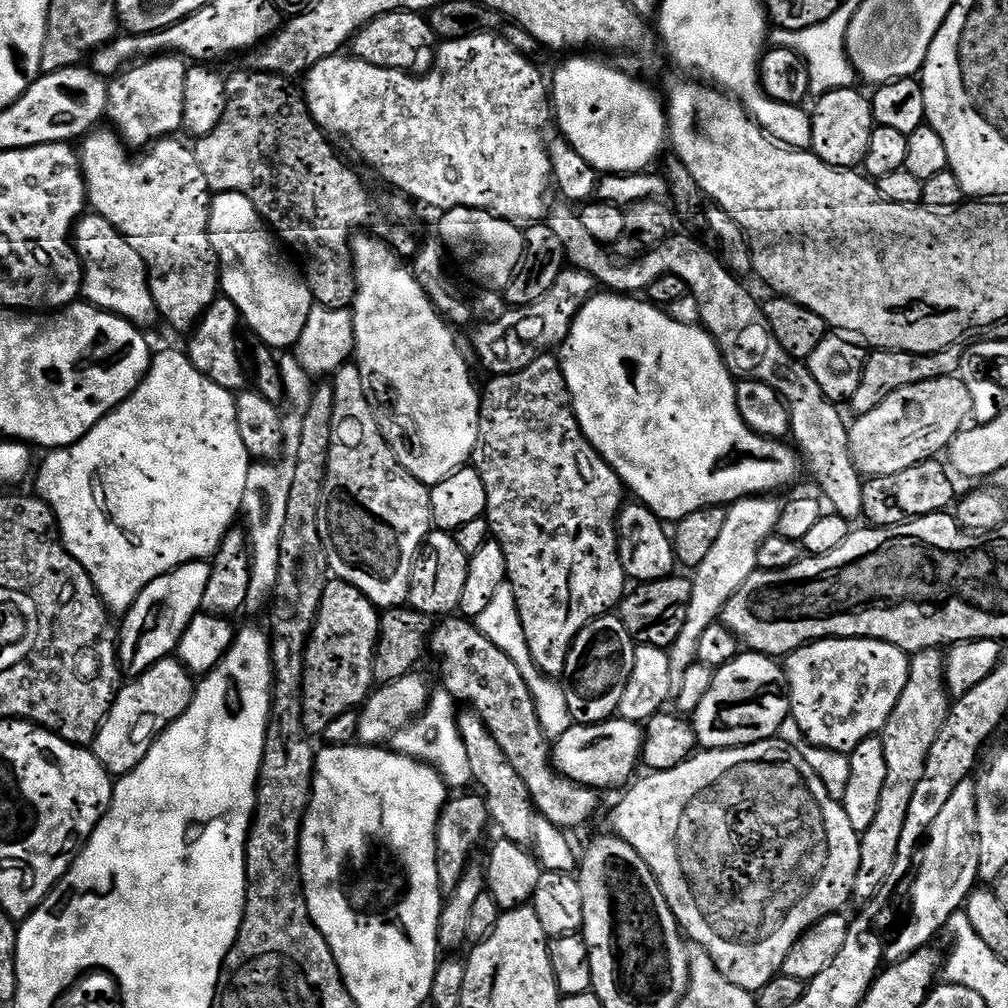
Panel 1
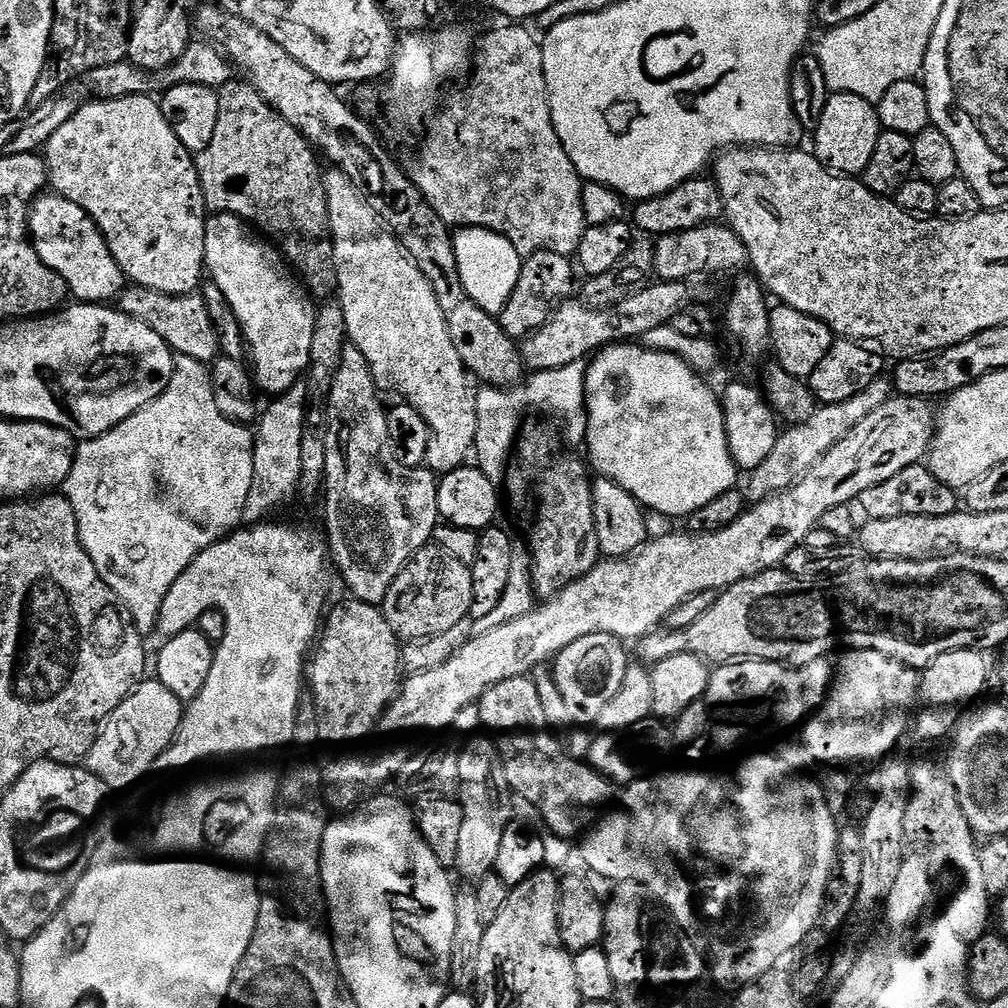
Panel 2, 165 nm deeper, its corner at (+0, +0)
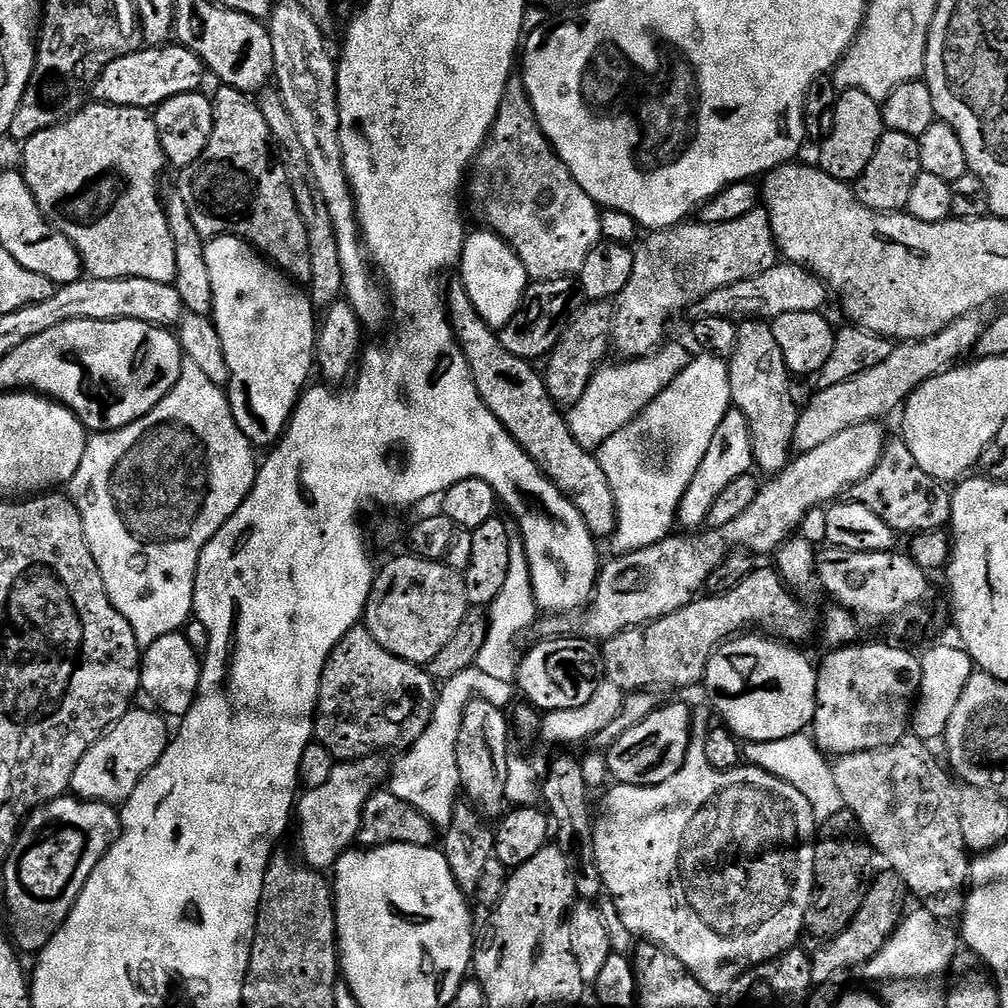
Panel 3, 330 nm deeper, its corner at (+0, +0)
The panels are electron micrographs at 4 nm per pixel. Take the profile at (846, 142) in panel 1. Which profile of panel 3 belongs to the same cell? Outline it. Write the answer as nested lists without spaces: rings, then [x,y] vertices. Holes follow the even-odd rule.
[[[845,88],[837,95],[834,110],[834,126],[830,134],[824,137],[818,166],[830,178],[838,178],[845,182],[854,182],[870,166],[870,158],[874,158],[874,150],[878,150],[878,142],[884,137],[884,110],[881,101],[870,98],[870,94],[862,94],[862,90]]]

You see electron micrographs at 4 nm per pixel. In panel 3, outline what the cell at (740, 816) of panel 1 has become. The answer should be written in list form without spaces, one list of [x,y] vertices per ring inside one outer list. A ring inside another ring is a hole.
[[[707,707],[695,709],[692,712],[692,741],[688,744],[688,753],[684,759],[683,766],[678,770],[678,774],[674,774],[674,778],[666,778],[666,782],[655,784],[654,786],[634,786],[633,784],[613,783],[612,789],[604,796],[600,808],[598,804],[599,815],[595,817],[594,827],[592,829],[592,837],[594,838],[594,858],[598,870],[602,874],[602,882],[604,883],[604,892],[607,893],[617,907],[618,914],[621,915],[622,922],[628,927],[629,931],[636,938],[643,938],[645,941],[651,942],[658,948],[665,948],[674,958],[678,958],[678,962],[682,962],[682,966],[686,966],[686,970],[694,977],[698,978],[698,982],[702,982],[704,989],[712,993],[713,997],[719,998],[723,996],[726,990],[730,990],[730,986],[744,972],[749,972],[754,966],[765,964],[768,960],[773,960],[775,956],[781,956],[790,948],[797,947],[799,936],[804,932],[804,919],[806,918],[806,910],[812,901],[812,890],[816,887],[816,875],[814,874],[814,854],[816,853],[816,842],[818,839],[818,822],[814,818],[814,810],[810,810],[810,802],[806,802],[806,797],[799,790],[794,790],[794,786],[790,786],[790,782],[782,782],[782,778],[774,778],[774,774],[766,774],[766,770],[754,768],[751,766],[741,766],[734,770],[714,770],[714,766],[710,766],[709,760],[706,758],[706,738],[708,737],[708,729],[710,727],[710,712]]]

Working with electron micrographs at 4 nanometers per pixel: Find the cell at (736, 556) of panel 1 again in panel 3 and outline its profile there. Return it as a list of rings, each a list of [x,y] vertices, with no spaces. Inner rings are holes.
[[[976,314],[963,316],[930,338],[897,343],[890,358],[878,362],[878,366],[862,370],[862,374],[854,374],[854,378],[846,378],[846,382],[838,382],[838,386],[816,390],[809,398],[808,405],[800,408],[798,426],[794,426],[793,449],[797,453],[818,450],[818,446],[830,442],[830,438],[837,437],[844,430],[850,430],[852,426],[871,420],[883,421],[883,416],[895,408],[897,411],[908,396],[918,390],[918,386],[948,371],[957,362],[963,361],[967,352],[971,353],[975,349],[982,331],[980,318]]]

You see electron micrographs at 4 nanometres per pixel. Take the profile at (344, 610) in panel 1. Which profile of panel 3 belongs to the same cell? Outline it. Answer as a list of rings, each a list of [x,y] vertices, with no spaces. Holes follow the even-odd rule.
[[[357,626],[350,629],[350,631],[342,638],[342,642],[338,642],[338,646],[334,646],[334,650],[330,654],[330,658],[322,670],[322,678],[320,679],[320,697],[318,698],[318,706],[316,707],[315,739],[330,752],[336,762],[358,760],[365,754],[372,754],[377,750],[384,750],[380,748],[400,748],[399,750],[407,750],[412,747],[414,742],[418,742],[418,738],[422,738],[422,730],[426,730],[426,726],[434,714],[437,695],[437,681],[433,680],[421,665],[411,664],[402,658],[398,658],[394,654],[390,654],[390,650],[386,650],[382,646],[378,646],[378,642],[374,642],[374,634],[370,634],[370,630],[367,626]]]

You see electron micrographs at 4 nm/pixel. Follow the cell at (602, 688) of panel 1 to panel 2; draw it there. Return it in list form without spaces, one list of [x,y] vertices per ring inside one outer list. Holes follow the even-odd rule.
[[[594,632],[570,642],[570,646],[556,653],[556,685],[562,693],[562,699],[566,701],[566,707],[570,709],[573,725],[595,725],[606,702],[610,702],[610,698],[614,698],[614,694],[618,692],[618,686],[622,684],[630,663],[630,657],[624,648],[627,648],[625,641],[620,637],[606,632]]]

